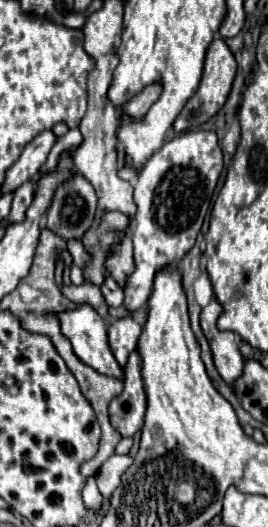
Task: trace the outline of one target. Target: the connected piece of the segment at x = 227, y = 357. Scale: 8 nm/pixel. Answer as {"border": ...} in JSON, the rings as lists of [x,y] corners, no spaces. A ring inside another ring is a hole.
{"border":[[[213,302],[207,304],[201,312],[201,328],[209,340],[211,352],[213,352],[213,362],[217,372],[221,374],[221,378],[225,380],[225,384],[233,386],[233,382],[243,374],[243,356],[239,352],[239,342],[241,338],[235,332],[221,332],[217,330],[215,322],[221,314],[221,304]]]}

